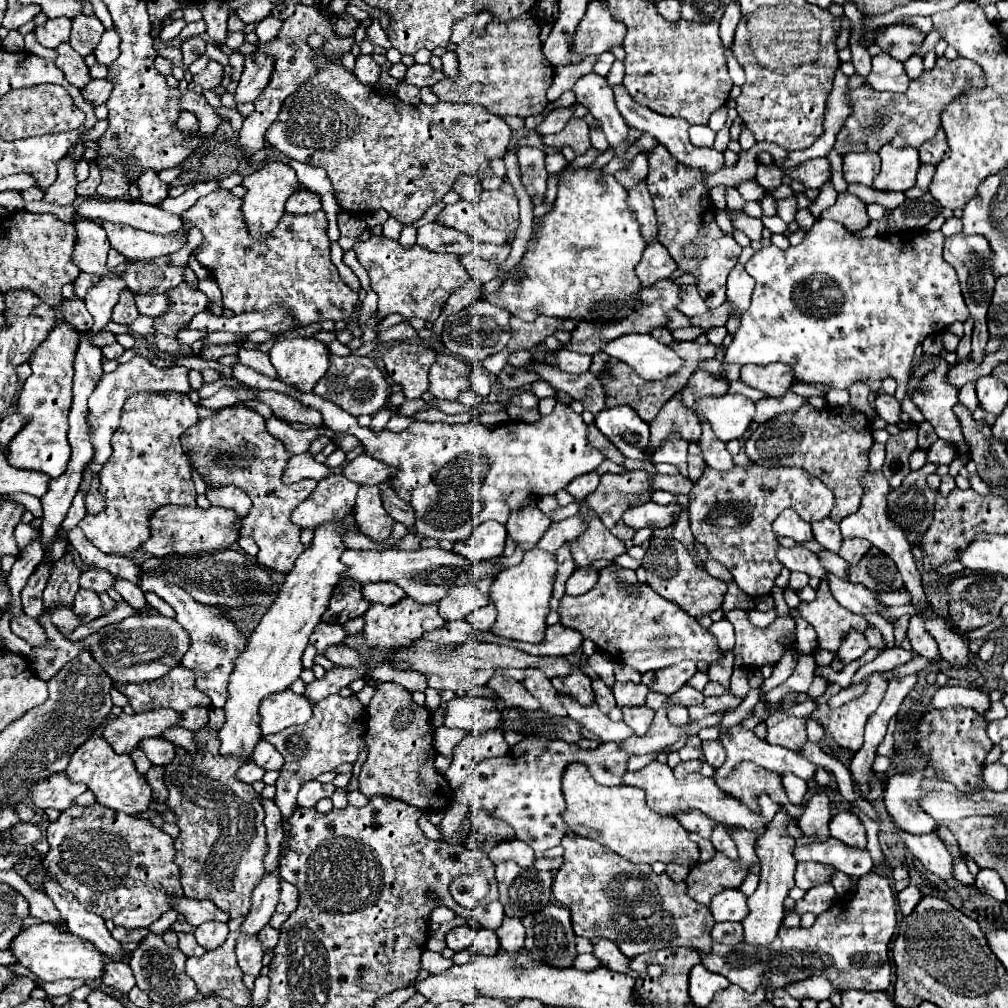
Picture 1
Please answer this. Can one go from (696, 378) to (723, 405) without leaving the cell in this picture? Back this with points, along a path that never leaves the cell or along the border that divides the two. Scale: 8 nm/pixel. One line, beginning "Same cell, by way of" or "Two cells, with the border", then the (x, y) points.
Two cells, with the border (693, 409), (693, 407), (700, 400), (702, 400), (702, 398), (723, 396), (725, 393), (727, 393)

